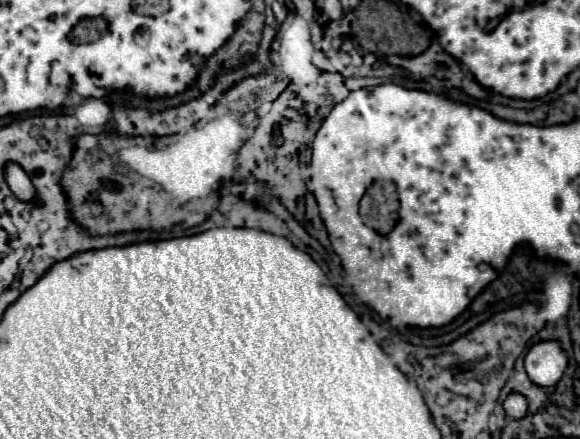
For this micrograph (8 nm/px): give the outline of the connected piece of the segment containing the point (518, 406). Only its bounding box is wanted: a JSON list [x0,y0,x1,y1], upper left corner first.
[502,393,528,419]

